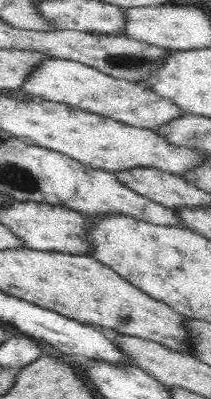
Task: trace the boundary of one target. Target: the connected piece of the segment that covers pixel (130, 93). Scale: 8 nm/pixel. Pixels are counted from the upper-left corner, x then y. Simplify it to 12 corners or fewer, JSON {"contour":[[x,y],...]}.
{"contour":[[50,56],[21,90],[140,128],[186,112],[141,83]]}

